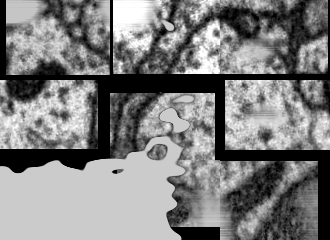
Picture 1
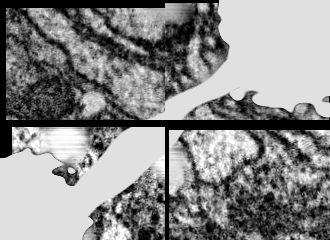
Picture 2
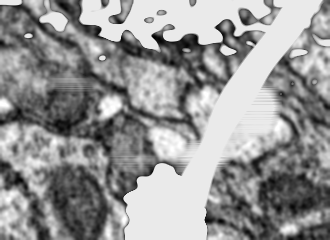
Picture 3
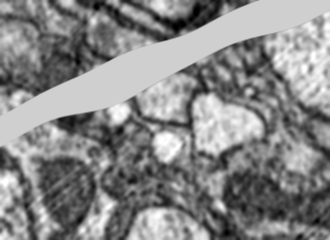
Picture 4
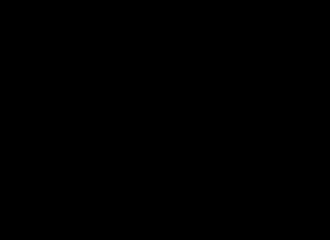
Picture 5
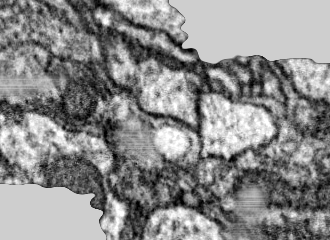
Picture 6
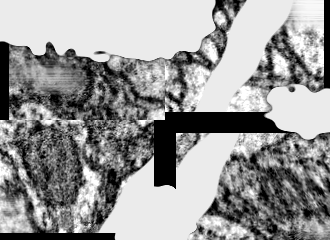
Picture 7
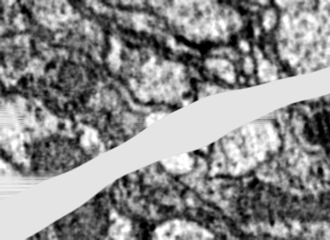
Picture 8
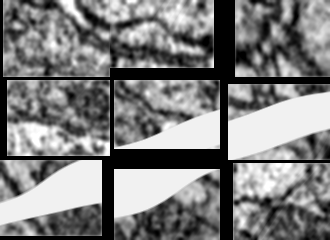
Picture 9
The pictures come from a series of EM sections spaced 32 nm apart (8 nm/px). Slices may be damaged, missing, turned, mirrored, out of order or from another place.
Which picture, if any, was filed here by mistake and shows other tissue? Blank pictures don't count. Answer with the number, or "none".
1

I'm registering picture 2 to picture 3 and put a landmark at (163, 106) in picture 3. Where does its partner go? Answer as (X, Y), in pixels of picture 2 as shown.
(149, 110)

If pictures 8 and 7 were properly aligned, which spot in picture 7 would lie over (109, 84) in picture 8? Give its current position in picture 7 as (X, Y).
(109, 80)

